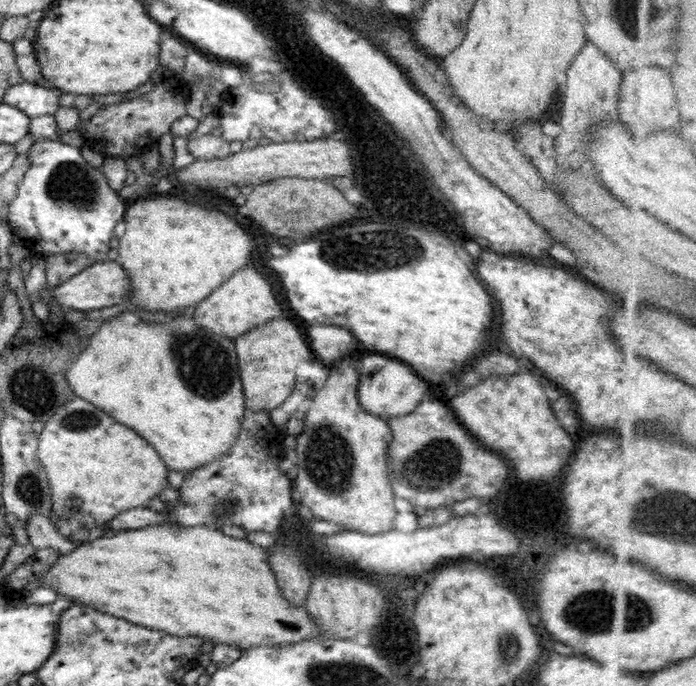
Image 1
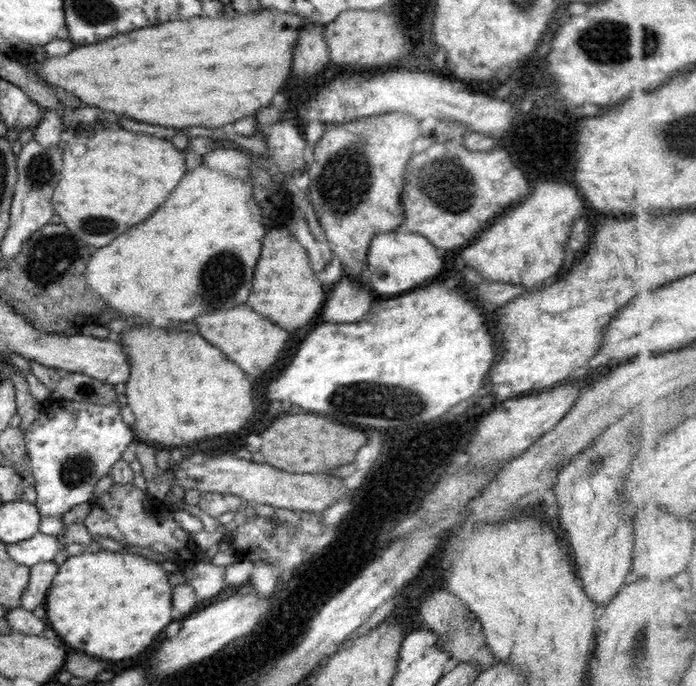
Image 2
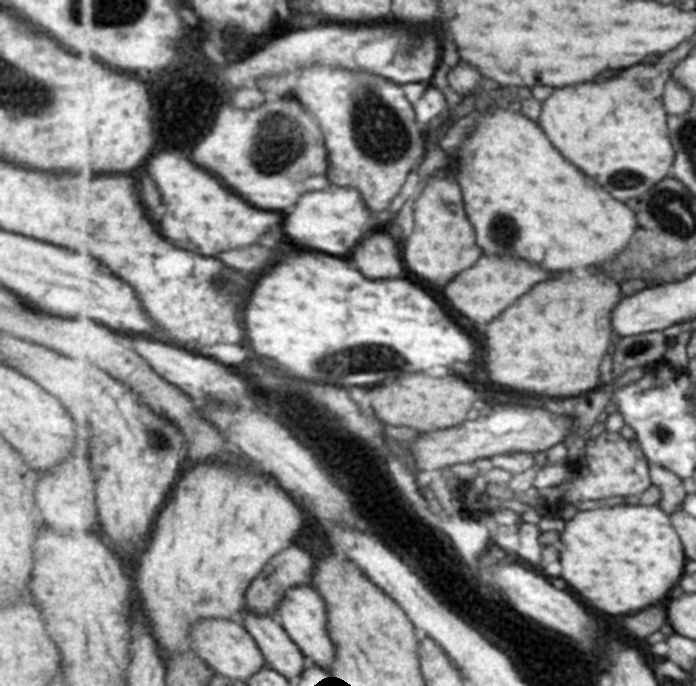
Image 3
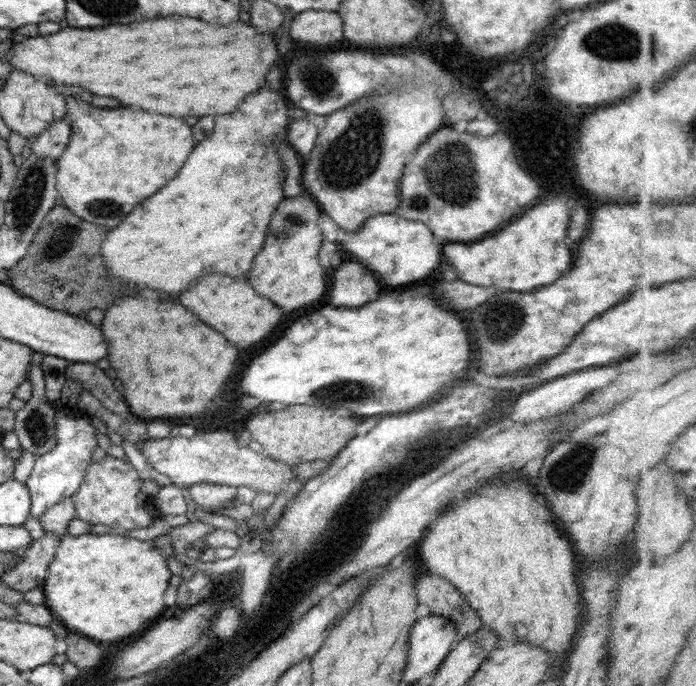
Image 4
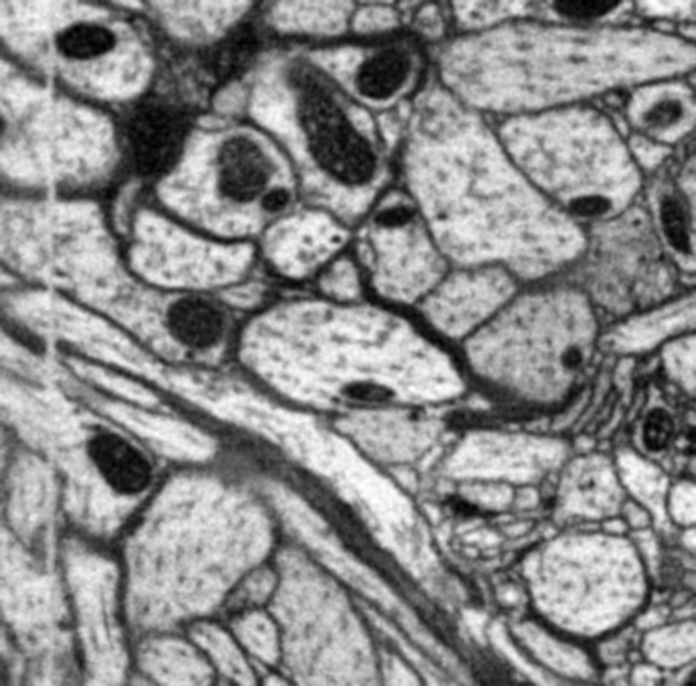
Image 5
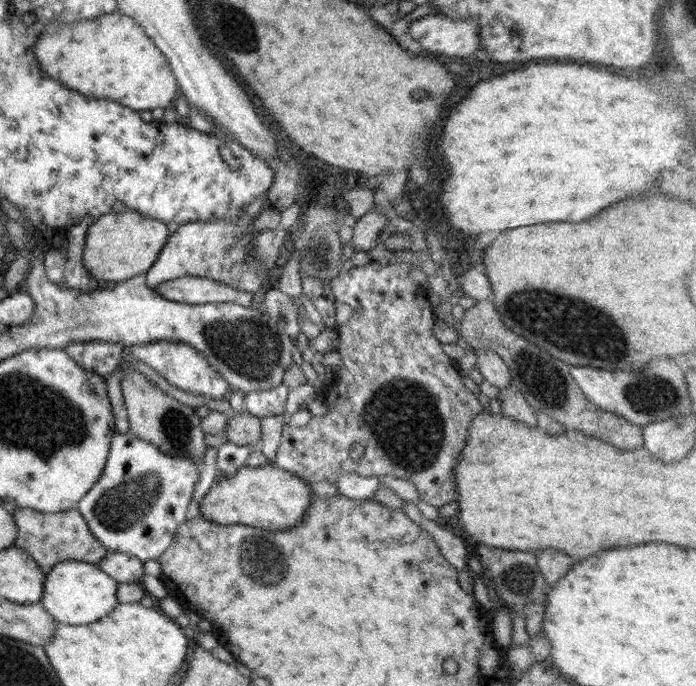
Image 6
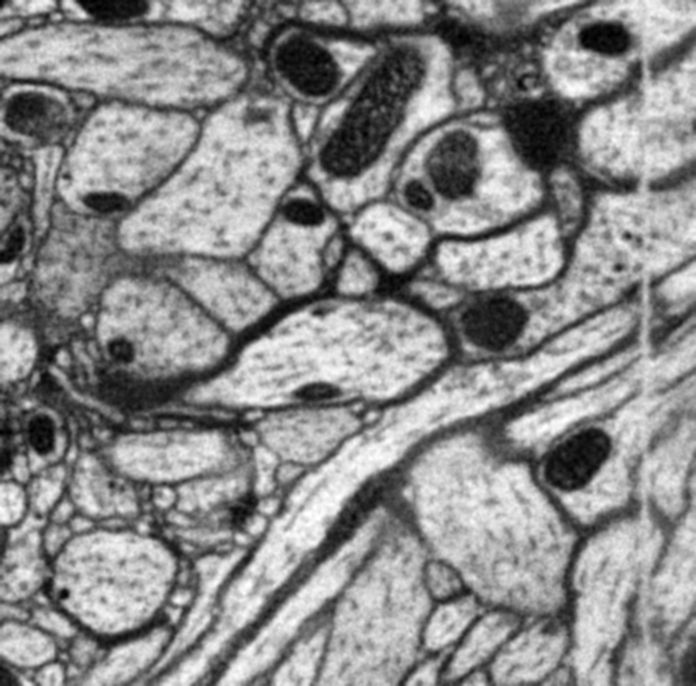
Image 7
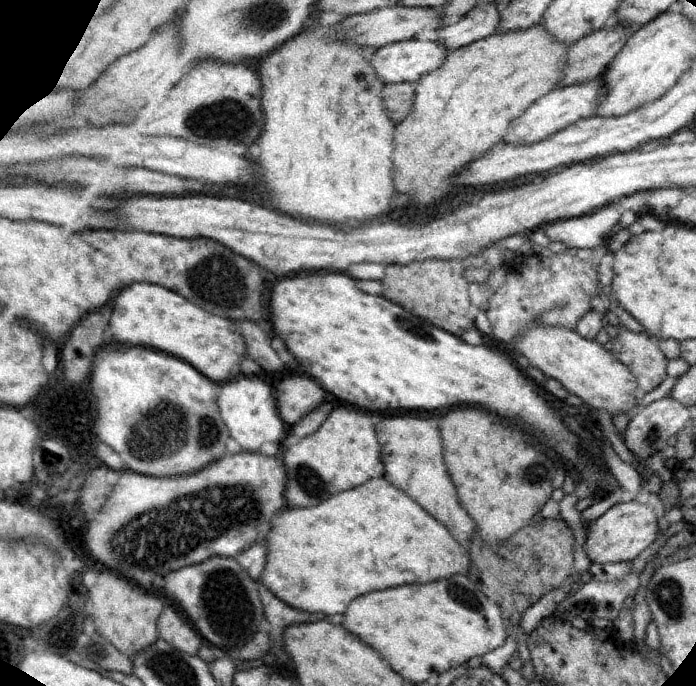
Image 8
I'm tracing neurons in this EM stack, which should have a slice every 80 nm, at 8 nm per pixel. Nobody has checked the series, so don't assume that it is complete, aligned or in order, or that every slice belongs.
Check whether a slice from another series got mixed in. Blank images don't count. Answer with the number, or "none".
6

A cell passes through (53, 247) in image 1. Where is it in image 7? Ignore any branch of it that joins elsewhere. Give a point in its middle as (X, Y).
(22, 569)

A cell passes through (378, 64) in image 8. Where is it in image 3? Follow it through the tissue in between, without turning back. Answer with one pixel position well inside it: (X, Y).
(303, 613)

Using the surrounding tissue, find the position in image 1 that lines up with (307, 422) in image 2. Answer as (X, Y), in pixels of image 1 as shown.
(295, 230)

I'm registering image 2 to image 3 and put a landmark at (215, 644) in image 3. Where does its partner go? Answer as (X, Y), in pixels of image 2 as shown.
(518, 680)

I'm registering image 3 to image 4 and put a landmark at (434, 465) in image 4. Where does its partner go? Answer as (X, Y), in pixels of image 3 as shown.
(293, 431)

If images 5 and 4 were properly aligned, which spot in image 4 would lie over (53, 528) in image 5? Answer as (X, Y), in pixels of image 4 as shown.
(642, 528)

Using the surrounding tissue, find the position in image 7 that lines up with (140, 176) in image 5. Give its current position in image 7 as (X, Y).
(555, 176)

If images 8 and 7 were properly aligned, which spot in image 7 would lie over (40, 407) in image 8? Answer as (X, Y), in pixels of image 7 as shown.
(566, 117)

